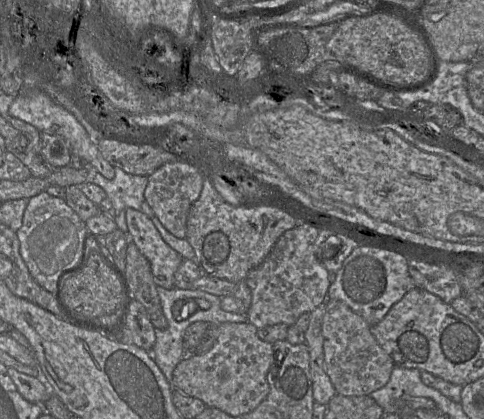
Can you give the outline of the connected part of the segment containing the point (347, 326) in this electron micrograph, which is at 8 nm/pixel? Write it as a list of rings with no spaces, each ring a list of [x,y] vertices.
[[[331,299],[322,320],[325,370],[337,393],[366,396],[384,387],[395,367],[371,332],[371,326],[344,302]]]

